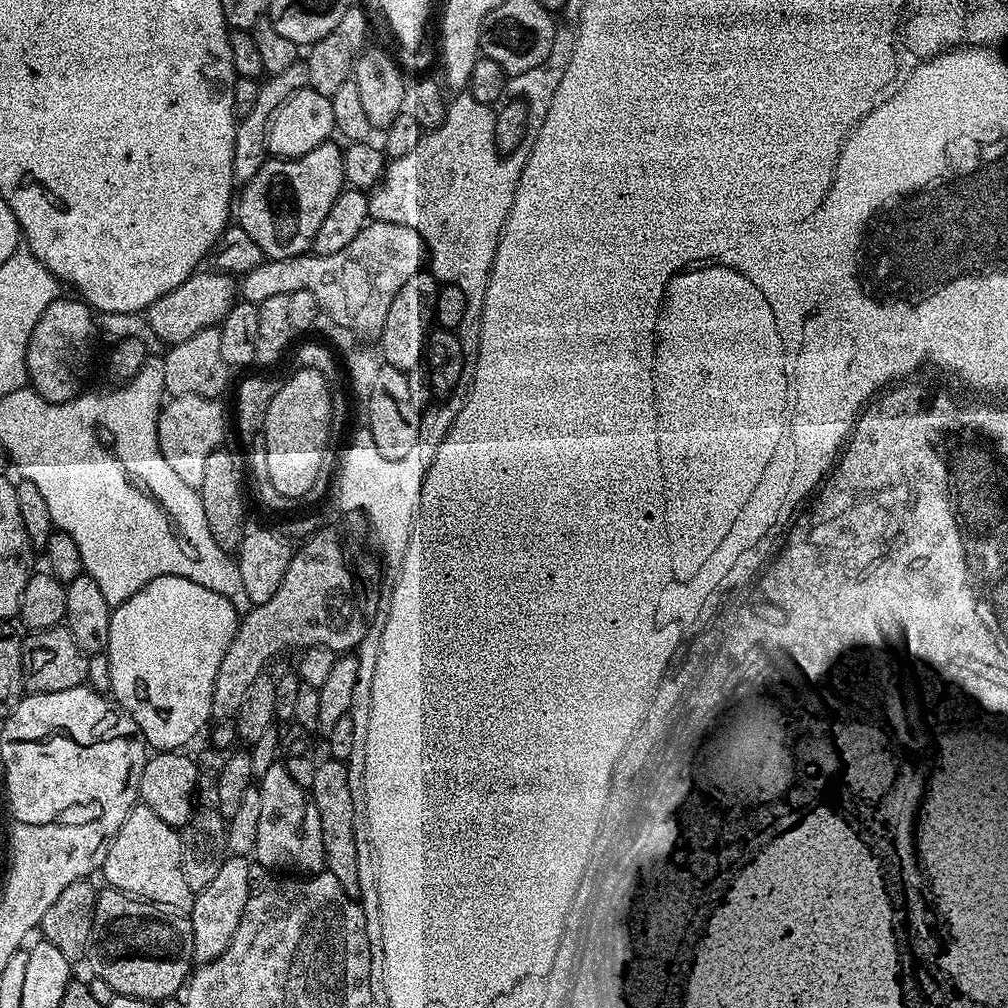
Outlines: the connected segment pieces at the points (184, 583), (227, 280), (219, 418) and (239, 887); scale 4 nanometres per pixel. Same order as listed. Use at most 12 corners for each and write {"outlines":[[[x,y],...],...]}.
{"outlines":[[[163,576],[115,605],[111,695],[149,749],[183,749],[238,613]],[[197,270],[146,310],[166,346],[215,328],[238,300],[229,273]],[[174,396],[161,407],[162,458],[199,489],[225,443],[220,400]],[[229,855],[195,893],[192,958],[224,953],[254,891],[248,856]]]}

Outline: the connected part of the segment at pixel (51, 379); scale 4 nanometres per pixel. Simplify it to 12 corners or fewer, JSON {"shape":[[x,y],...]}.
{"shape":[[46,306],[26,350],[31,387],[52,402],[81,391],[93,309]]}

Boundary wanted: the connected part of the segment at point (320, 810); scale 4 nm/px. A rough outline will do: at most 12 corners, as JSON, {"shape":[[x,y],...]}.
{"shape":[[347,763],[316,765],[310,789],[322,818],[324,867],[360,894],[358,804]]}

